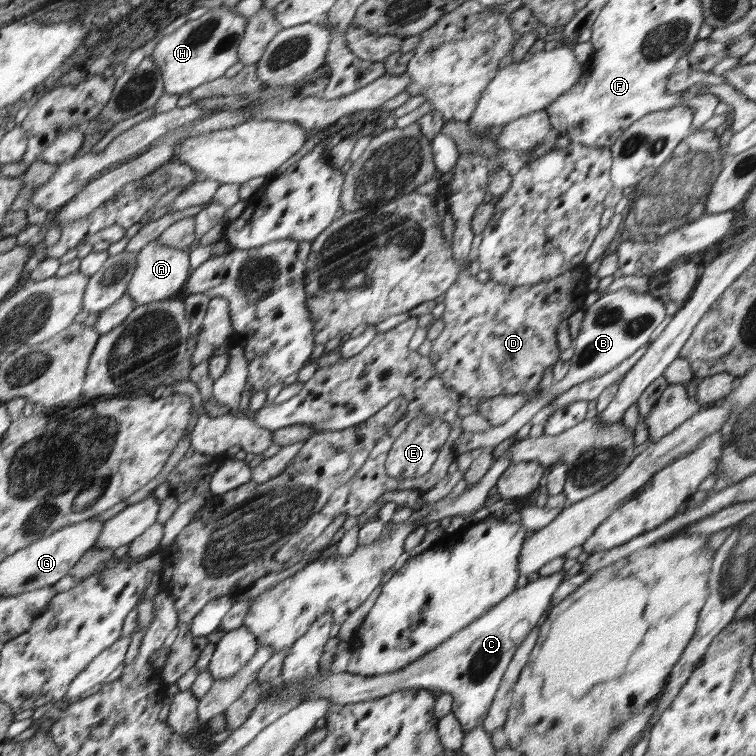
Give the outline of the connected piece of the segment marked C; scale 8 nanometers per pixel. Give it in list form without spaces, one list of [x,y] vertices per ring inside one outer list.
[[[562,570],[522,584],[517,591],[511,592],[510,596],[506,596],[496,607],[480,616],[480,619],[471,623],[469,627],[452,635],[428,655],[400,670],[376,676],[360,676],[346,671],[335,673],[317,681],[308,680],[303,684],[299,694],[303,694],[306,699],[327,696],[331,704],[350,704],[385,697],[401,689],[436,688],[450,693],[453,698],[451,712],[463,727],[465,734],[468,734],[484,722],[517,648],[528,638],[530,632],[533,632],[538,618],[553,600],[564,573]]]

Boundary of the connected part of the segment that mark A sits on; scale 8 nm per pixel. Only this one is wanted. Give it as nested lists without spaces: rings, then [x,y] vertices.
[[[155,239],[139,250],[137,268],[126,293],[136,306],[154,303],[166,296],[174,296],[174,292],[184,290],[190,275],[188,250],[166,246]]]

